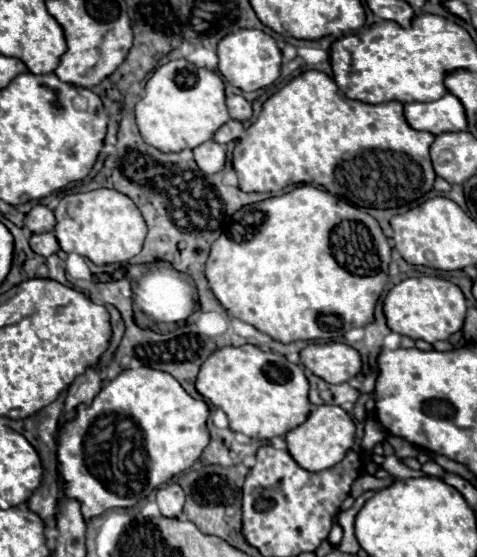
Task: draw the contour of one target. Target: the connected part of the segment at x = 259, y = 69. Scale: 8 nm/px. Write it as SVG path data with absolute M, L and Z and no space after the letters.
M240 30L232 32L232 36L224 36L218 44L218 72L236 88L244 92L260 90L268 84L272 84L280 76L282 66L282 52L276 44L276 40L262 30Z

